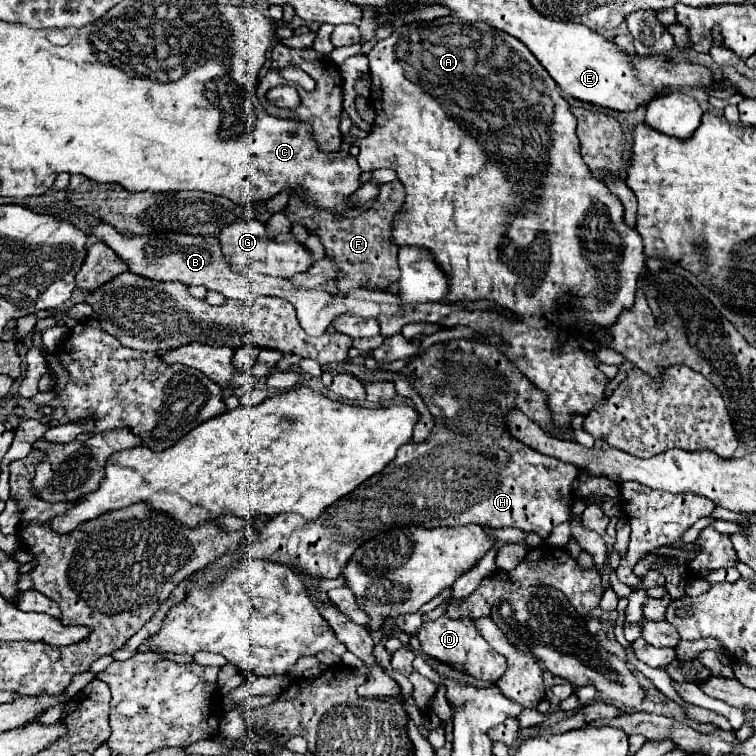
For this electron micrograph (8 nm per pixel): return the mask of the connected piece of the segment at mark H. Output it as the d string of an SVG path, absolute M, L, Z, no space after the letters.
M450 340L450 342L442 342L442 344L434 344L430 346L426 352L422 354L416 354L408 360L408 372L410 372L410 382L412 382L412 388L422 396L424 404L428 406L430 414L434 414L434 428L430 432L430 436L422 442L422 444L404 444L400 450L398 450L398 456L376 476L368 478L364 484L360 484L354 492L346 494L344 498L340 498L338 502L334 502L330 508L326 508L314 522L310 520L302 520L300 514L278 514L274 516L264 528L258 530L258 534L252 534L248 538L248 542L242 546L240 552L234 552L234 554L226 554L222 558L218 558L214 564L206 566L206 570L200 570L196 572L192 584L186 588L186 590L192 590L194 586L208 586L208 584L214 584L220 576L222 576L222 570L224 566L230 566L232 562L240 560L240 558L262 558L262 560L272 560L272 562L280 562L280 564L288 564L288 566L296 566L300 568L302 572L310 574L310 576L318 576L318 578L338 578L346 566L346 562L352 558L354 550L358 550L358 546L362 546L366 540L368 540L368 534L372 532L382 532L382 530L388 530L388 528L394 528L394 526L404 526L404 524L414 524L414 526L422 526L422 528L436 528L436 526L466 526L466 524L488 524L492 528L504 528L504 526L514 526L514 528L520 528L524 532L536 532L540 534L542 538L548 538L550 532L554 530L554 526L562 524L562 522L568 522L570 520L570 510L572 510L572 504L574 504L574 492L572 492L572 482L576 480L576 474L578 474L578 468L572 468L572 466L558 466L558 460L556 458L548 458L548 456L542 456L538 454L538 450L526 446L524 442L518 442L510 432L508 432L508 426L506 426L506 414L512 412L512 410L520 410L522 414L526 414L532 422L536 422L538 426L542 426L546 432L554 434L556 432L556 424L552 420L552 410L548 406L548 398L546 398L546 392L544 390L538 390L538 386L534 386L516 366L514 362L510 362L506 358L506 354L500 354L498 348L490 346L490 344L484 344L480 340Z

